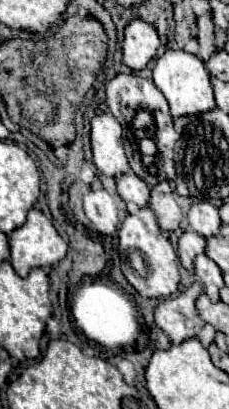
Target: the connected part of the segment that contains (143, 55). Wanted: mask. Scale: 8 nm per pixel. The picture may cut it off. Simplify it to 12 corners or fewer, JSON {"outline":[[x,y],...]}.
{"outline":[[151,23],[123,29],[123,63],[143,69],[159,49]]}

